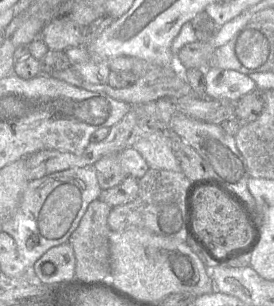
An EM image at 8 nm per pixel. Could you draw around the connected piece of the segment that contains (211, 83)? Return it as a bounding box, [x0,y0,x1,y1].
[205,68,257,103]

